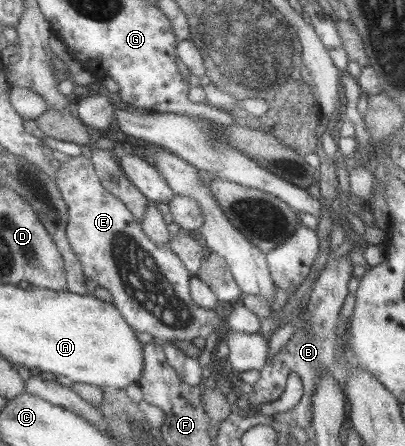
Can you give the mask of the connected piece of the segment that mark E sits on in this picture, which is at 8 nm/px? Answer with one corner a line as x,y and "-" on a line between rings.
78,155
75,157
69,157
69,161
62,163
60,169
57,171
55,176
57,187
61,191
63,200
67,203
68,206
68,225
66,226
66,235
69,239
70,245
74,250
74,253
77,255
77,258
82,264
82,269
84,275
91,280
96,280
98,286
103,286
107,288
113,296
113,304
115,308
119,310
121,316
127,321
129,326
132,326
133,329
147,332
151,334
154,340
161,344
167,343
169,340
193,340
200,336
201,338
206,339
209,334
216,334
213,330
217,330
217,336
221,339
224,337
225,332
229,331
227,327
227,322
217,315
214,309
211,308
201,308
198,304
195,304
195,301
190,295
190,285
189,282
192,279
193,275
187,270
187,267
183,264
183,261
171,250
171,247
168,244
156,244
151,238
149,238
142,229
141,223
137,222
132,215
132,212
125,206
124,202
121,202
119,198
115,197
113,194
110,194
102,185
99,180
98,174
94,169
93,161
89,158
86,158
83,155

